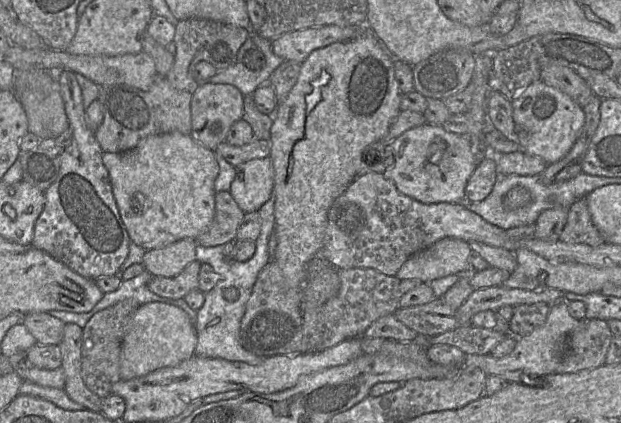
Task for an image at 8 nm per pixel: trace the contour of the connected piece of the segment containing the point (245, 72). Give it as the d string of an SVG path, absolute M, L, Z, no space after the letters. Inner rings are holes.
M252 32L252 40L264 55L265 65L261 70L251 71L242 62L237 62L227 69L218 71L205 83L233 85L243 96L252 96L259 86L267 83L273 71L285 60L274 54L271 40L262 38L255 32Z

